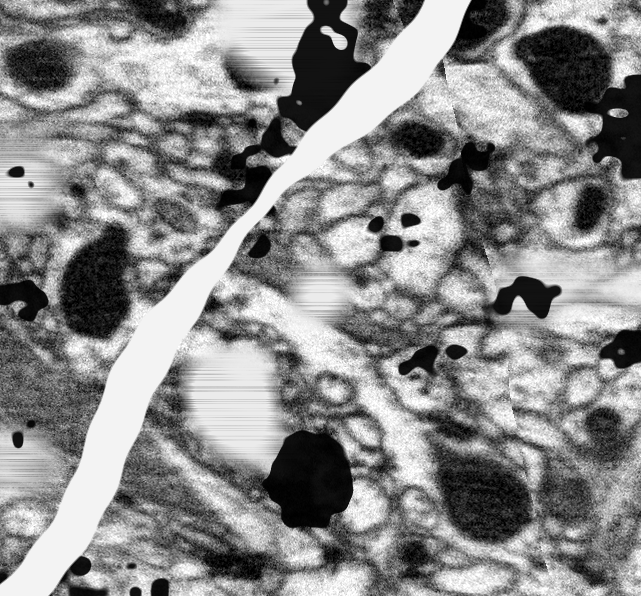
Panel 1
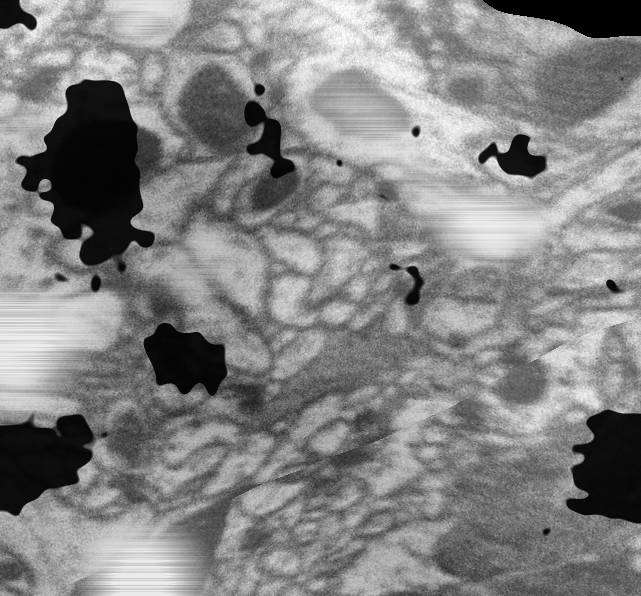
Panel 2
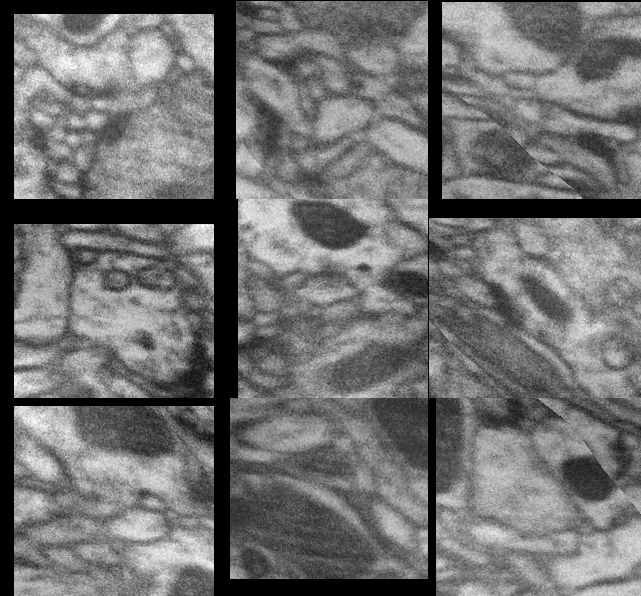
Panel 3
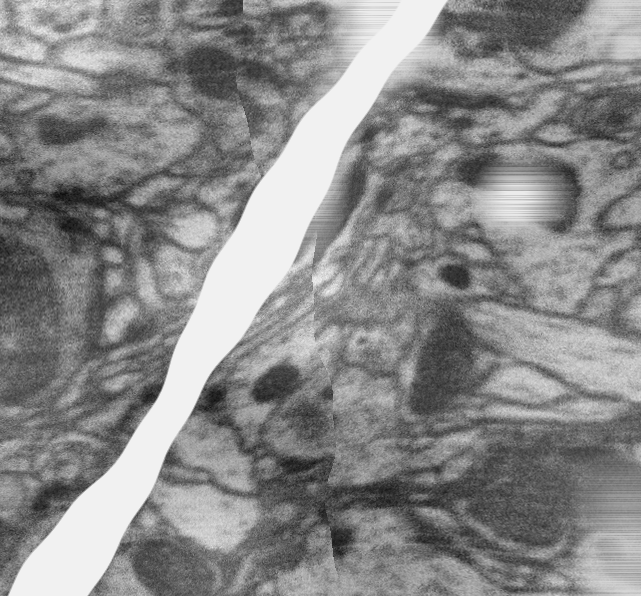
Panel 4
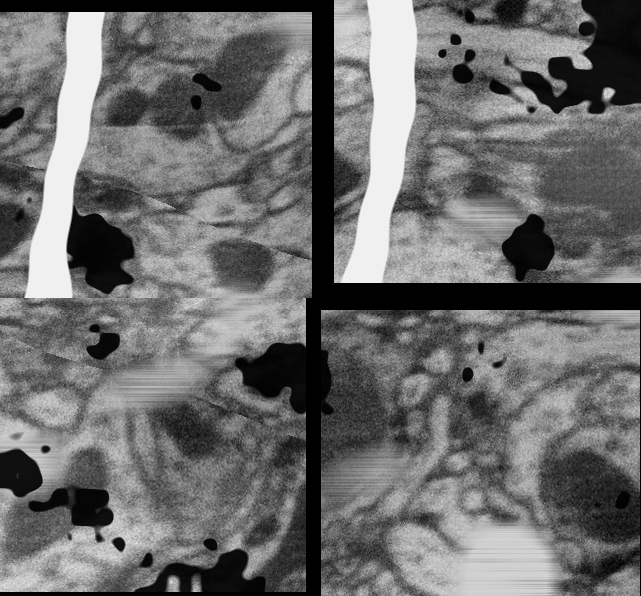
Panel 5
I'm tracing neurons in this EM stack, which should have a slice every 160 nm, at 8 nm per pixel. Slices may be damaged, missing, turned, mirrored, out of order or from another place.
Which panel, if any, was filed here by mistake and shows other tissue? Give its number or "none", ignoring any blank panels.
none

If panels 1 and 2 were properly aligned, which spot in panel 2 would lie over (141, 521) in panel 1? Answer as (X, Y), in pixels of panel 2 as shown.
(518, 590)

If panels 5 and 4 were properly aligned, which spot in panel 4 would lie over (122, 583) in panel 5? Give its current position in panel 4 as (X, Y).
(139, 186)

